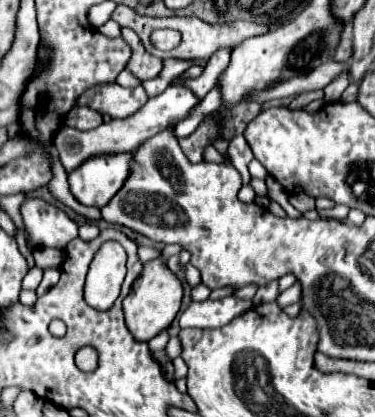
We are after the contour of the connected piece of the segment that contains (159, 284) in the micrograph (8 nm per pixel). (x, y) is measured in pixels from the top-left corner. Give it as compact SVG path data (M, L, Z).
M162 255L152 261L146 261L142 275L134 281L132 291L124 299L124 319L126 319L130 333L138 341L150 341L154 335L158 335L158 331L170 327L172 319L180 311L182 293L184 293L184 287L180 279L166 267Z

